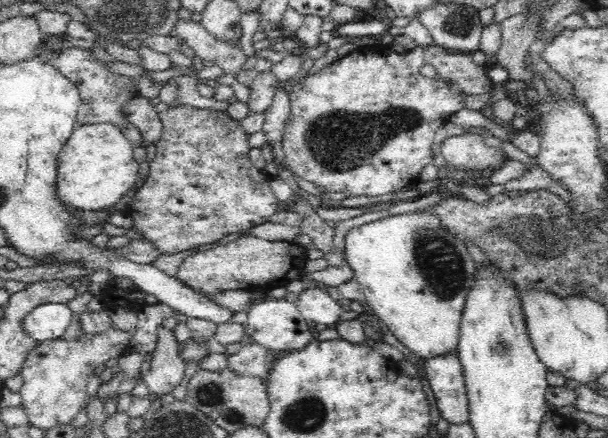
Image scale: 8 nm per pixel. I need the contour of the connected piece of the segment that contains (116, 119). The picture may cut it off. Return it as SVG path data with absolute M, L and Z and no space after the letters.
M79 47L60 49L58 52L40 52L44 61L49 61L72 84L78 87L80 95L77 124L108 123L118 127L133 147L143 146L142 133L126 120L123 108L125 104L137 94L131 94L135 85L133 78L112 73L107 69L107 63L96 59L89 50Z

